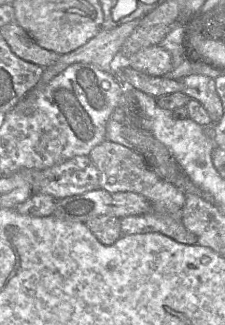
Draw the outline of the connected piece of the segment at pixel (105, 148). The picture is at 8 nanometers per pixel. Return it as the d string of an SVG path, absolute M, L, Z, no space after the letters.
M104 140L91 150L89 156L100 172L101 189L112 193L134 192L144 196L151 204L152 210L148 213L121 218L122 235L159 232L180 243L197 244L197 237L188 231L182 222L185 203L184 191L175 184L160 178L150 167L145 157L136 149Z

